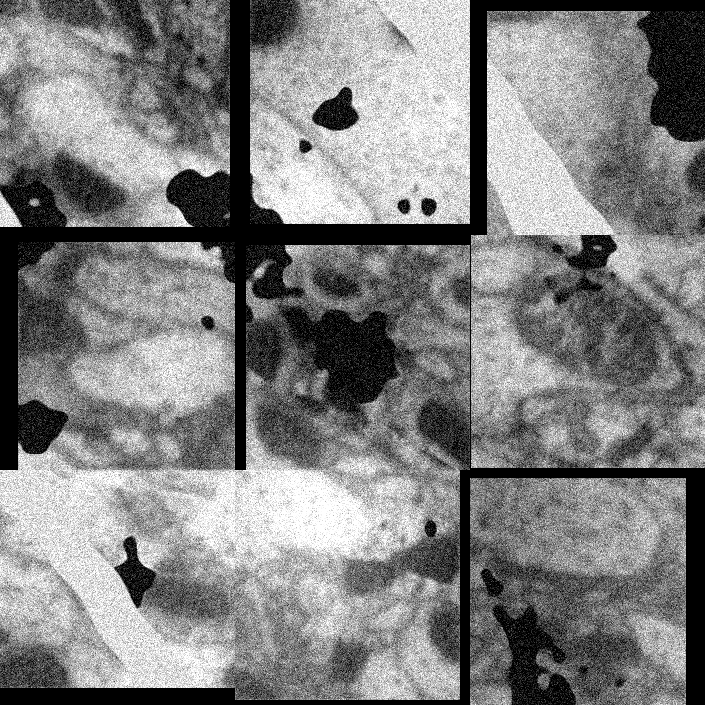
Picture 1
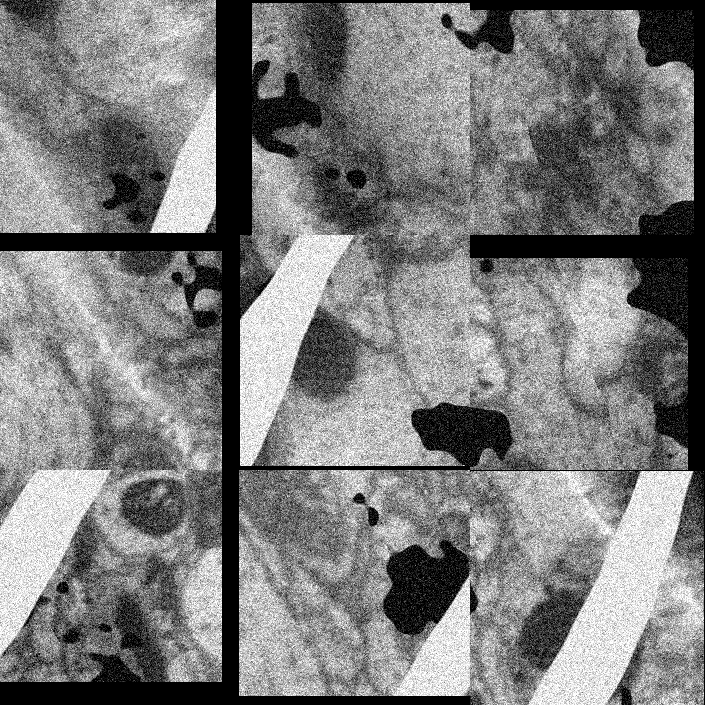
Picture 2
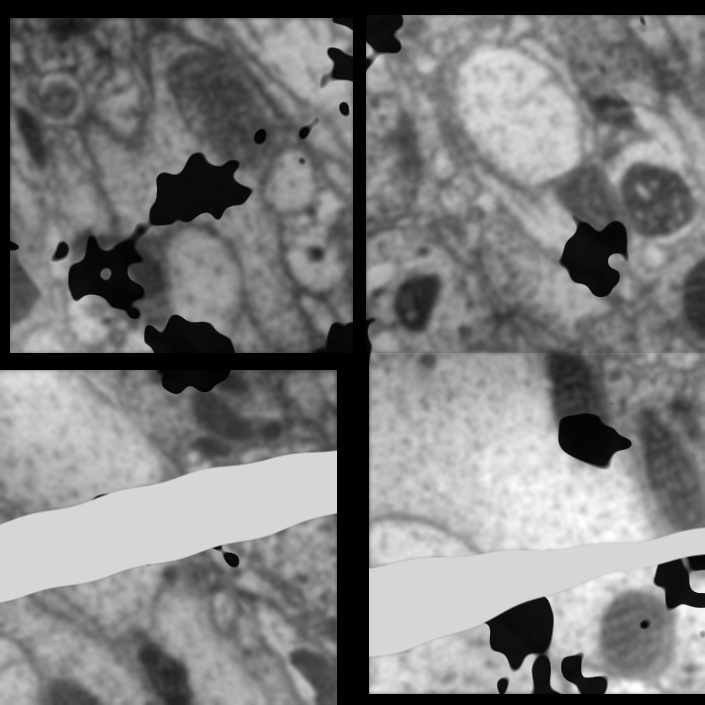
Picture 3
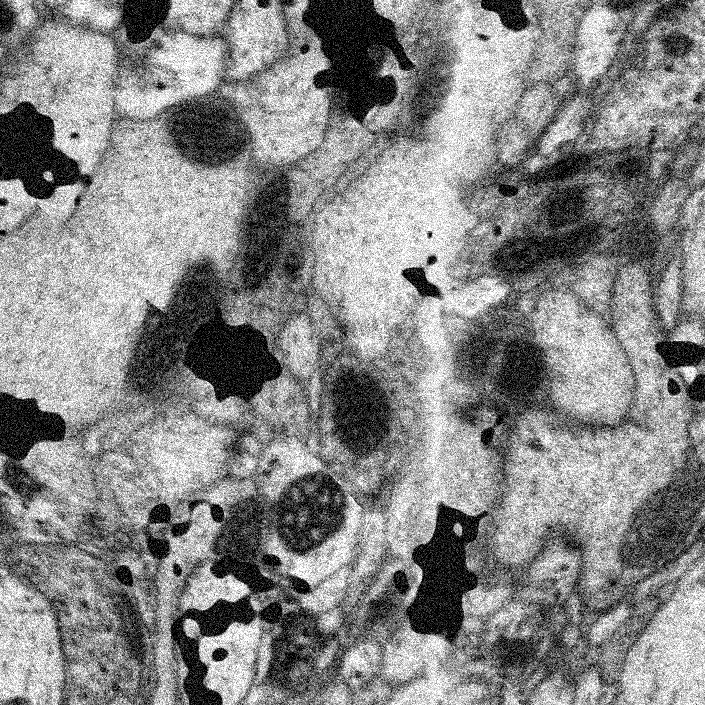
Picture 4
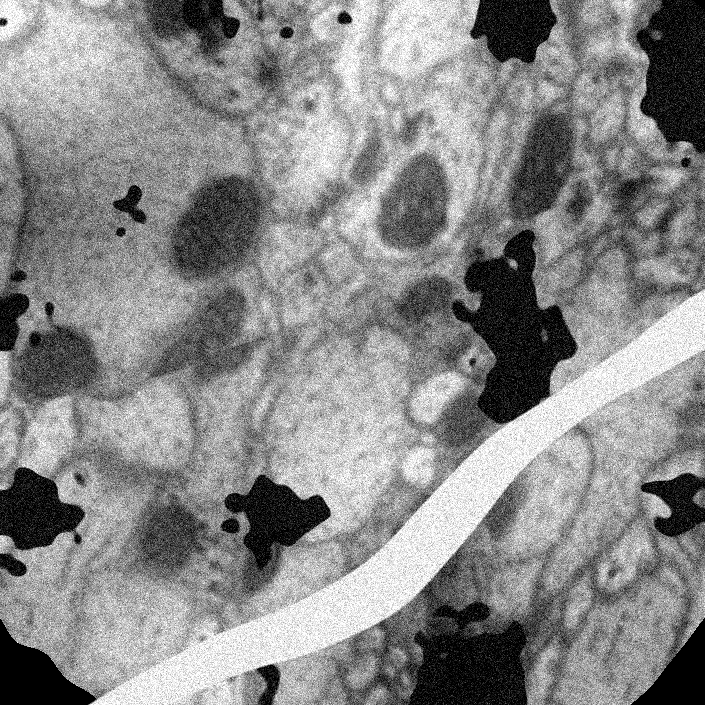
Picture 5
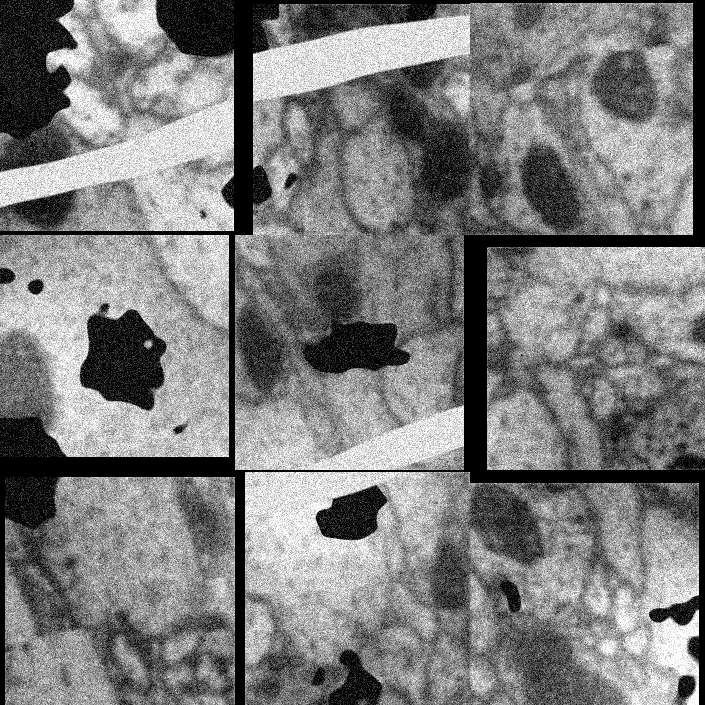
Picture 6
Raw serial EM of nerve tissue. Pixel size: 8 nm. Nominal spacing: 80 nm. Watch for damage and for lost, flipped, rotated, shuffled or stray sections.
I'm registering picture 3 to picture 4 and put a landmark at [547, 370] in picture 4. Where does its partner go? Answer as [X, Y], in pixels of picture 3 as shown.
[165, 264]

